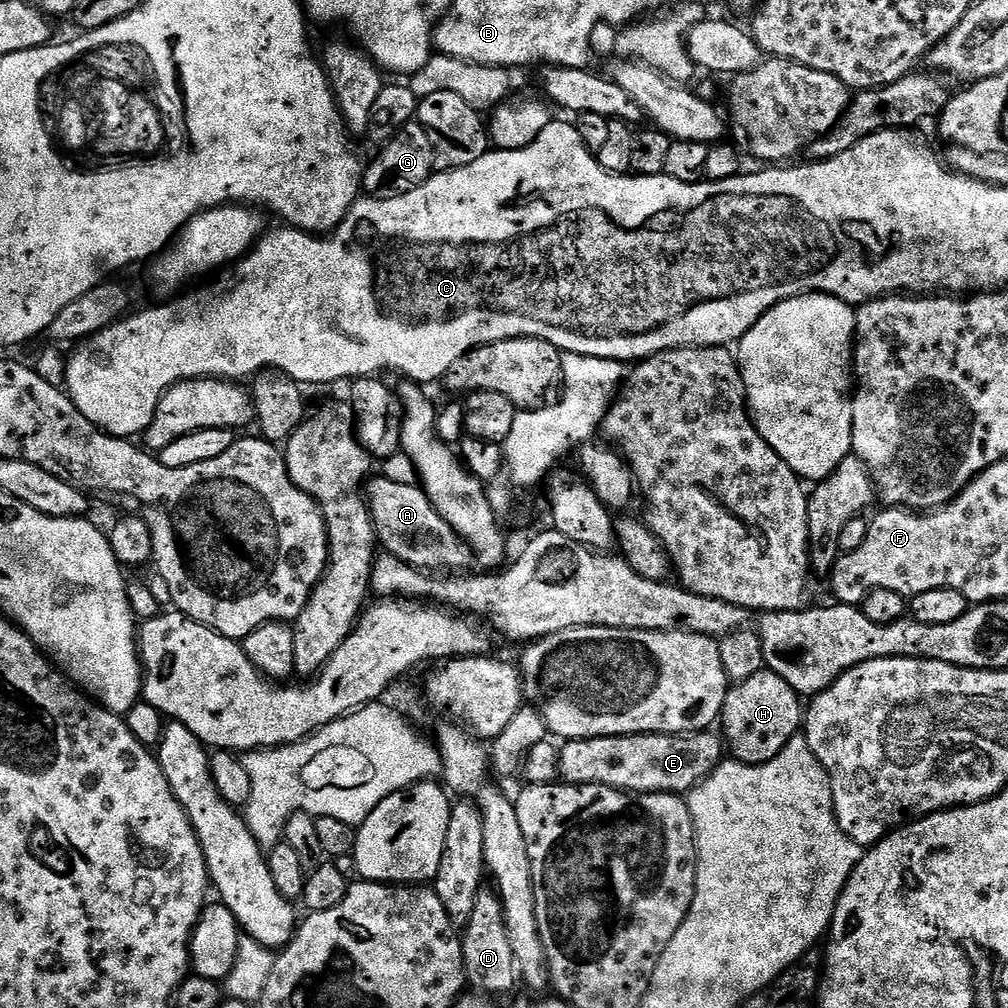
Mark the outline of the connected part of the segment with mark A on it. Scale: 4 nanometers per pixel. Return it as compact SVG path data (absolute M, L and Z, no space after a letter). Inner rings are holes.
M380 474L367 481L366 499L368 507L372 510L372 522L376 525L376 539L379 547L387 555L398 558L402 562L406 562L410 566L414 566L429 574L440 574L443 572L452 574L457 570L471 569L468 567L474 564L472 547L461 536L457 536L456 531L442 518L442 514L438 514L438 510L432 505L423 488L416 484L401 486L399 482L390 482L390 478Z

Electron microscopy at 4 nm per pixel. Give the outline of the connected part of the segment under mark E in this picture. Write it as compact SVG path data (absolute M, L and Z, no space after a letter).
M719 731L687 734L640 732L637 736L595 736L589 740L570 740L560 748L559 779L565 784L601 784L622 792L674 792L687 794L697 788L726 756L726 741Z

